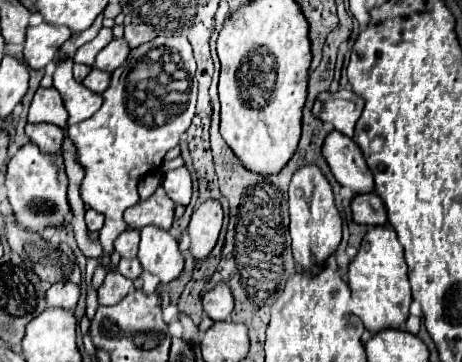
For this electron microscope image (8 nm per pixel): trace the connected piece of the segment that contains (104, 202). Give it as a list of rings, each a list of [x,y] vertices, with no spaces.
[[[118,80],[110,82],[110,88],[102,94],[102,98],[104,98],[102,108],[88,120],[68,126],[68,134],[78,150],[78,160],[86,170],[86,176],[80,186],[82,200],[90,208],[94,208],[106,216],[104,228],[100,230],[100,244],[102,244],[102,250],[106,256],[110,256],[114,252],[114,248],[112,248],[114,238],[126,230],[126,224],[122,222],[124,210],[128,206],[134,206],[140,200],[138,190],[136,190],[138,180],[144,174],[160,168],[164,154],[170,148],[174,148],[180,142],[180,136],[188,130],[192,116],[194,116],[196,84],[192,82],[188,108],[182,114],[172,116],[170,120],[166,118],[164,122],[150,122],[150,124],[148,124],[146,114],[142,116],[140,112],[126,110],[128,106],[126,106],[124,94],[126,94],[124,82],[118,82]]]

